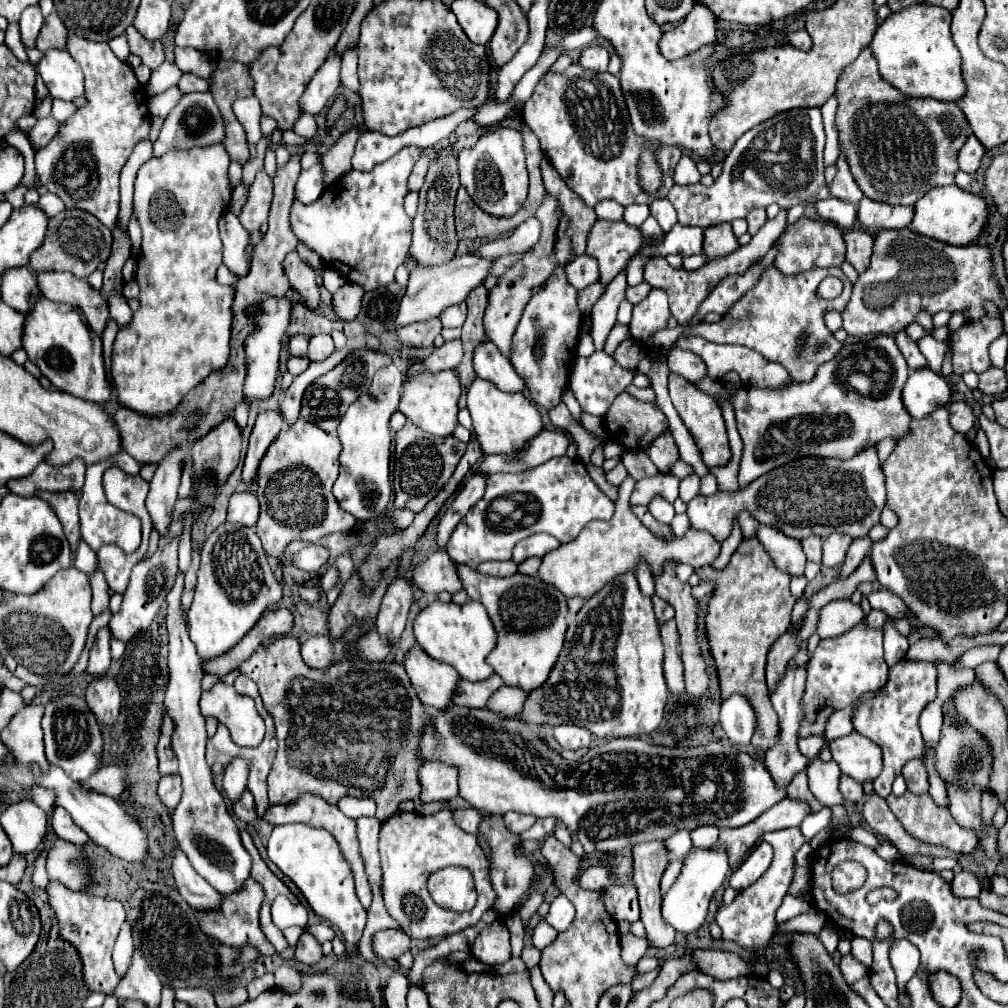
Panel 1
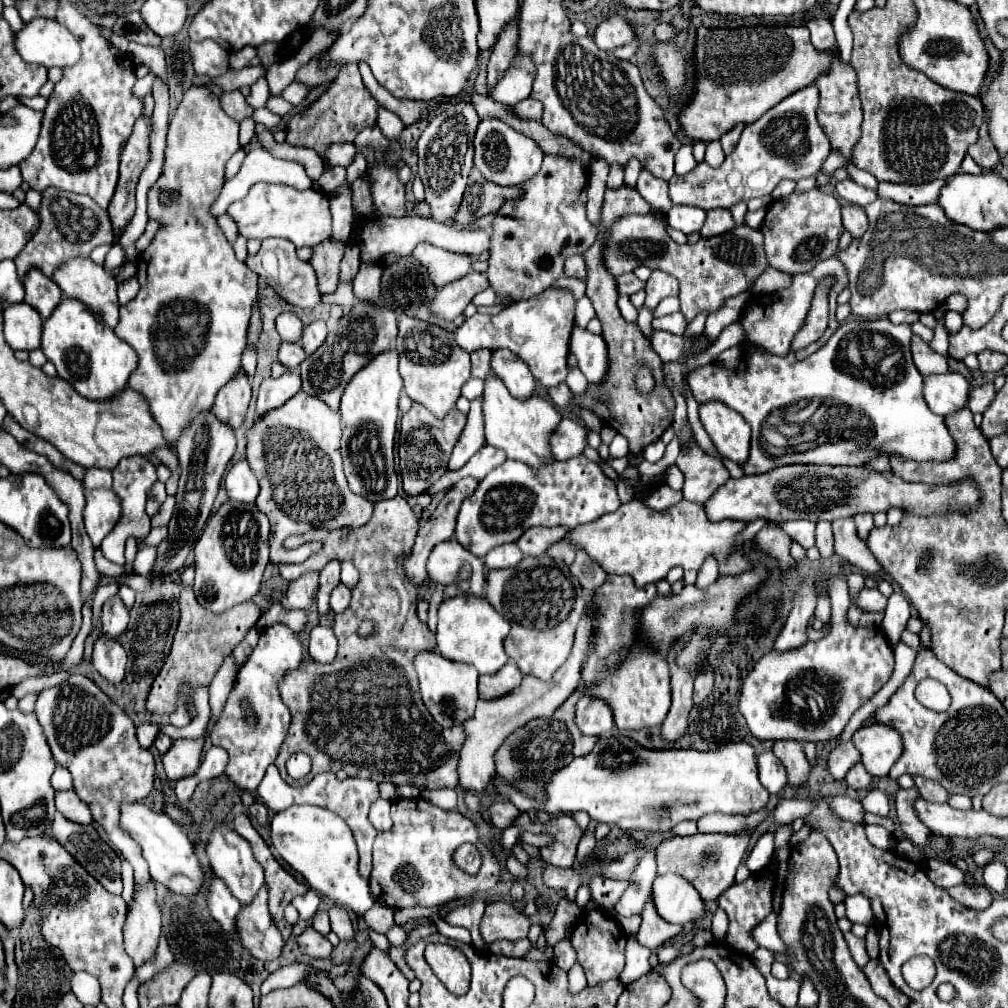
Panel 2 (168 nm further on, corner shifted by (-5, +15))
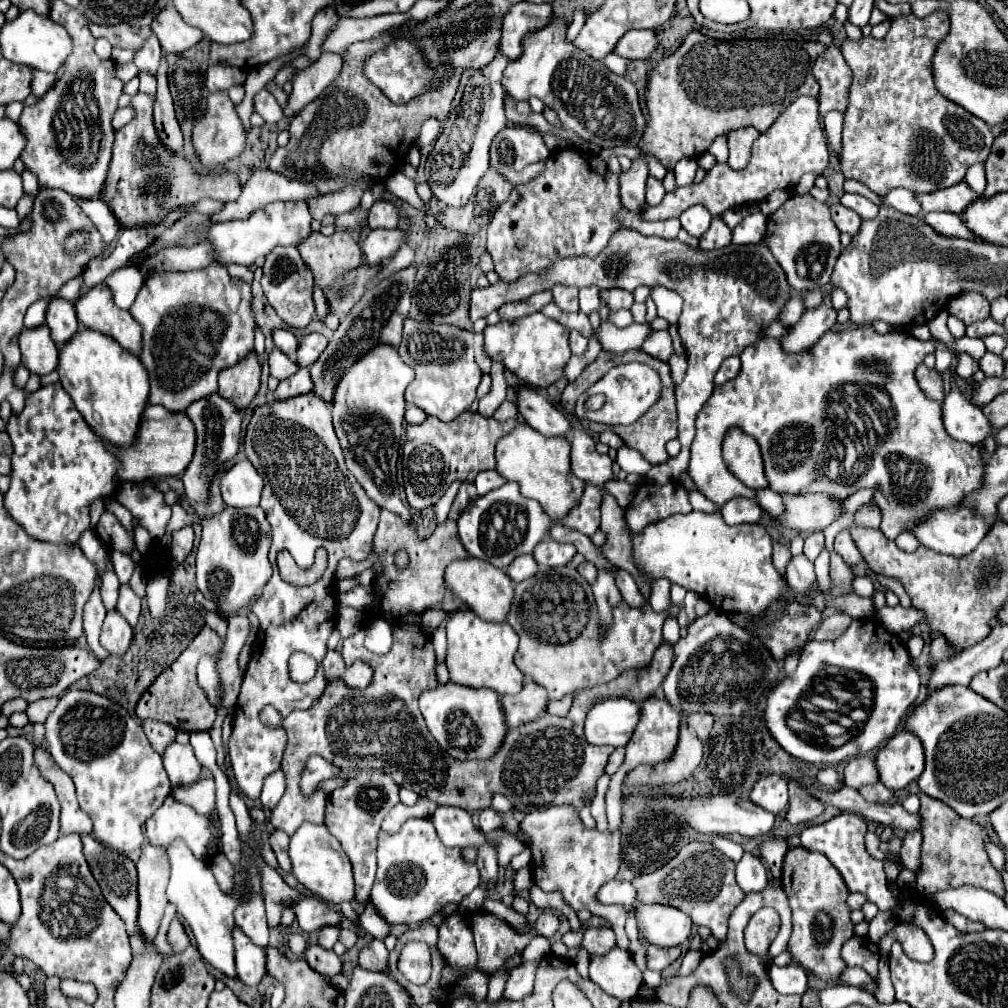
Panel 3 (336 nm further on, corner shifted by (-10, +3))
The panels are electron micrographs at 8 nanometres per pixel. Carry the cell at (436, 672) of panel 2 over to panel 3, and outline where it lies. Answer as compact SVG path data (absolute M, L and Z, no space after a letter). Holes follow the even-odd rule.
M449 681L447 685L427 689L419 697L419 709L429 733L435 737L441 749L459 761L493 757L499 751L499 745L503 745L503 737L507 733L505 713L503 705L499 705L499 695L495 695L491 689L471 689Z

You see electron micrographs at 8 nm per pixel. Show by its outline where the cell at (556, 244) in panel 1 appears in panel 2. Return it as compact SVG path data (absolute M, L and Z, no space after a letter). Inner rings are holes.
M546 155L540 171L522 189L524 197L506 201L492 223L494 231L486 275L504 307L548 289L562 275L566 257L584 253L596 239L596 229L586 219L588 173L580 161Z

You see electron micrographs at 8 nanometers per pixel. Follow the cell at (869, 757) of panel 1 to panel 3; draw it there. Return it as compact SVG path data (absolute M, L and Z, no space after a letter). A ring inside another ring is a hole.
M901 731L877 751L875 763L879 769L879 779L887 789L905 789L923 773L923 745L917 737L913 737L913 733Z

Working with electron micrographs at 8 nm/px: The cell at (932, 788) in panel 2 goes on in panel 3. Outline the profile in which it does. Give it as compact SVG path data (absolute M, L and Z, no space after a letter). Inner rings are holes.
M921 793L919 797L921 797L919 817L921 817L923 845L921 845L921 867L919 873L915 873L917 891L935 893L959 885L973 885L973 887L987 889L997 897L1003 897L1005 895L1003 877L991 865L985 851L985 841L989 839L987 829L975 821L967 821L959 817L951 807L943 805L943 801L935 801L925 793Z

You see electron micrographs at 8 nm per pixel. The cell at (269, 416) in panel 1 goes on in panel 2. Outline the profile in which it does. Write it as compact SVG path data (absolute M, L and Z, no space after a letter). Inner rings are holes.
M288 371L280 379L266 379L260 385L260 393L256 399L256 411L258 417L264 417L266 411L278 409L278 405L284 405L294 397L294 393L300 391L300 375L296 371Z

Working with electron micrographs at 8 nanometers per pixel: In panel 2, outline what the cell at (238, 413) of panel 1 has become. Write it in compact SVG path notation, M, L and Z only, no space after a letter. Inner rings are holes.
M247 344L242 354L241 368L248 376L253 376L255 374L256 360L256 349L252 347L252 345Z

